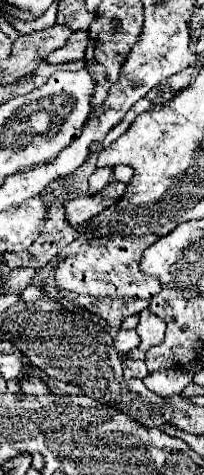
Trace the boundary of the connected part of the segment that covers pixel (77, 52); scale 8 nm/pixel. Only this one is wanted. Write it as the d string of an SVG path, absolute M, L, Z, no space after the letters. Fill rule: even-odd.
M75 31L65 47L53 51L47 59L49 65L65 65L65 63L71 63L71 61L81 61L83 55L85 55L85 49L87 49L87 43L89 43L89 37L85 31Z

